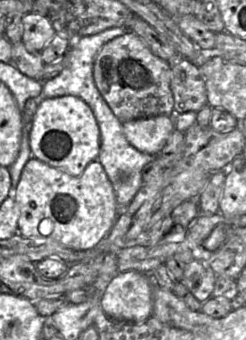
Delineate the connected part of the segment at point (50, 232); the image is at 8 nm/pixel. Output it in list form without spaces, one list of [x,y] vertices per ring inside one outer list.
[[[35,157],[24,166],[16,188],[16,203],[20,216],[18,233],[34,241],[54,242],[72,250],[94,248],[113,228],[117,219],[116,196],[113,186],[99,161],[88,164],[79,176],[72,176]]]

